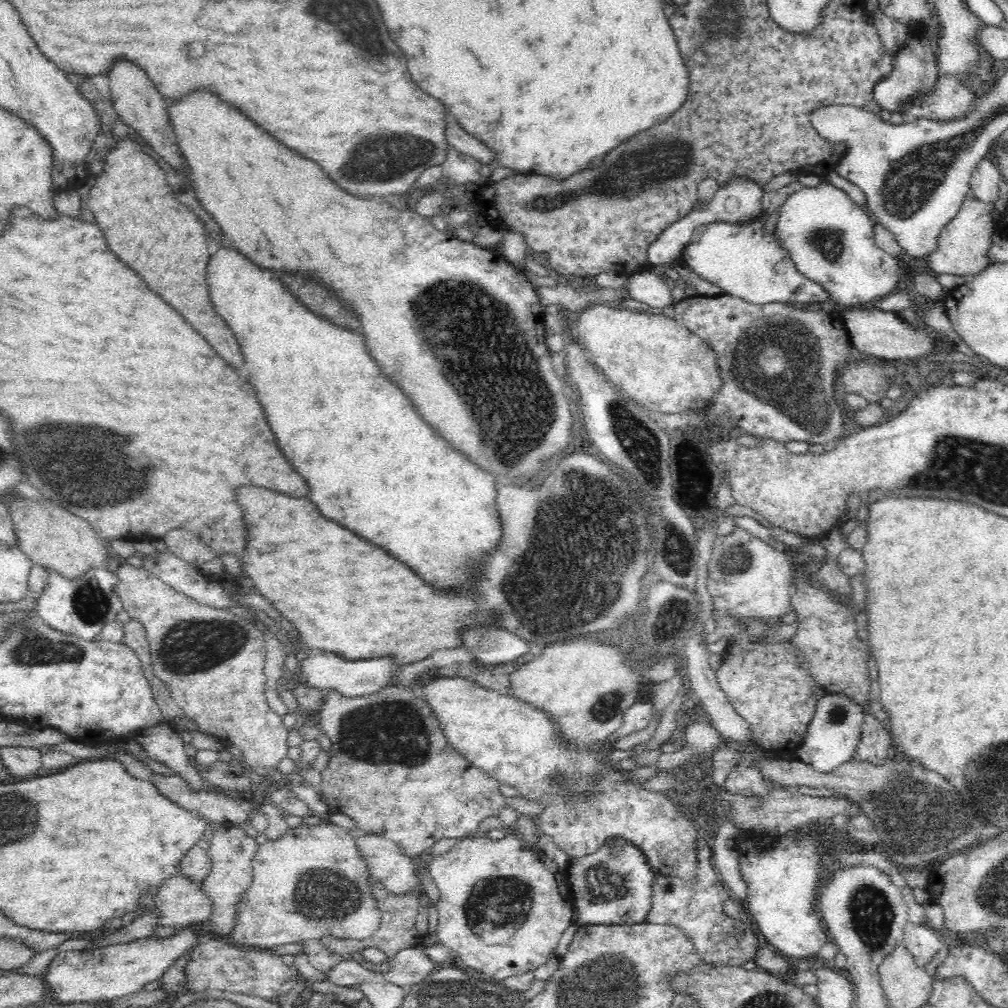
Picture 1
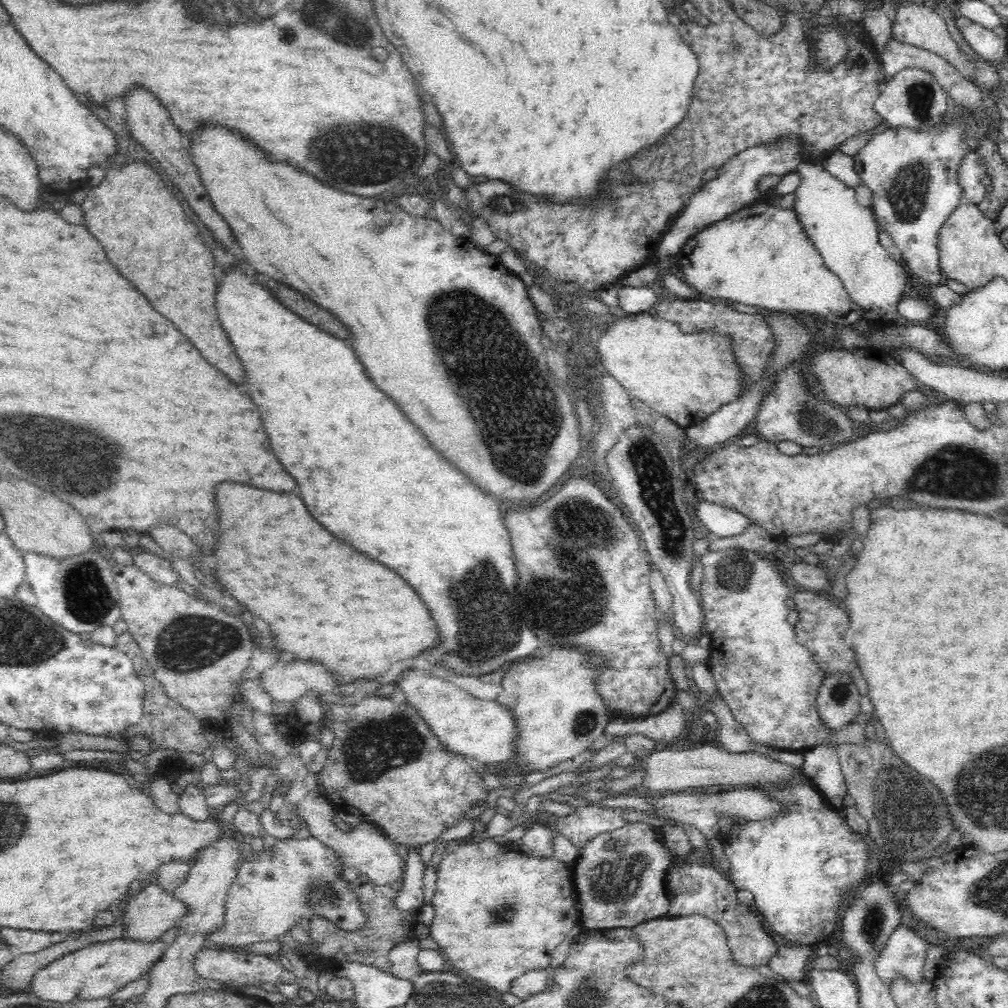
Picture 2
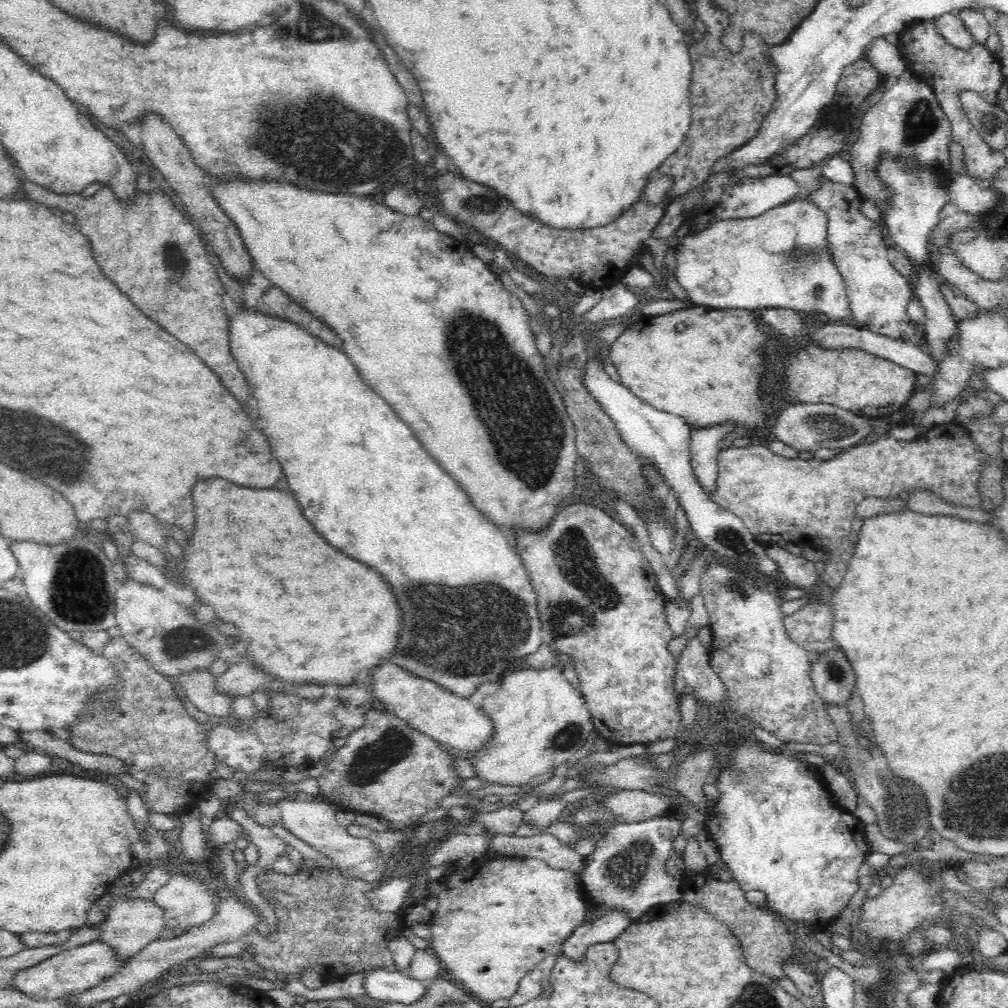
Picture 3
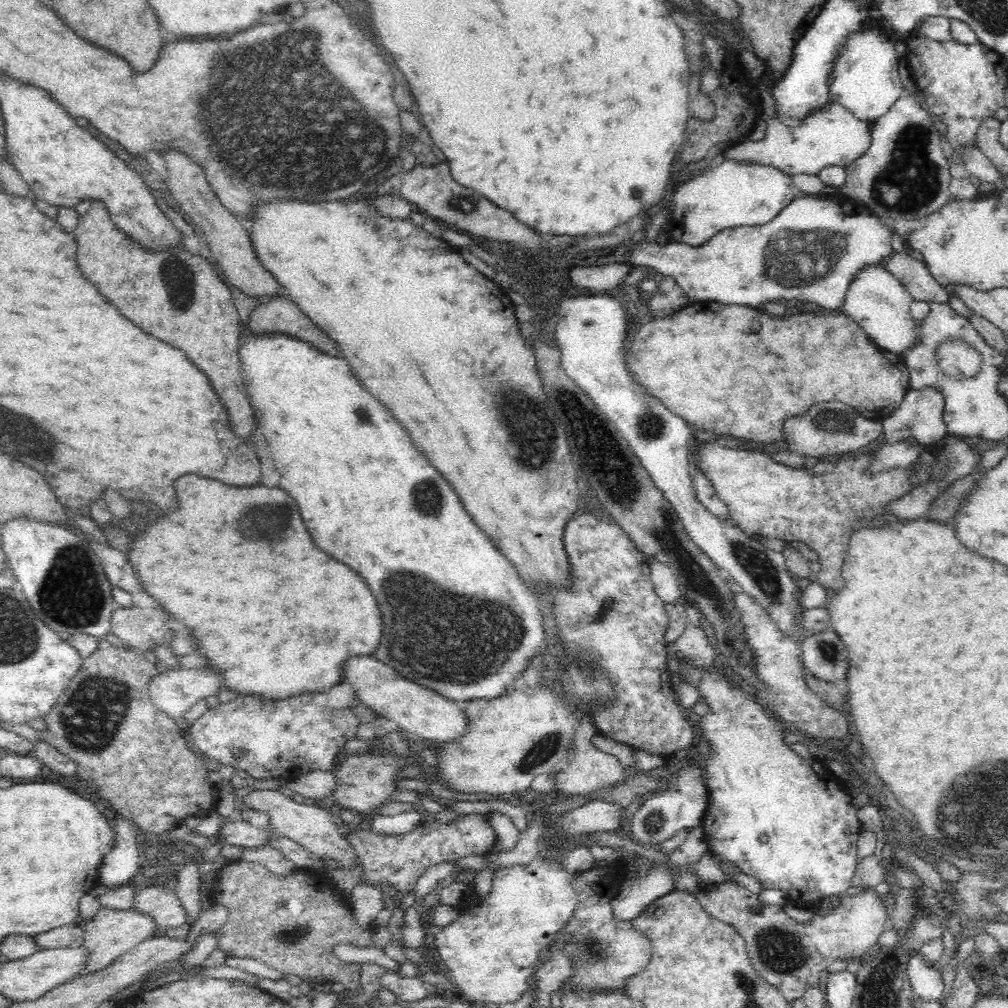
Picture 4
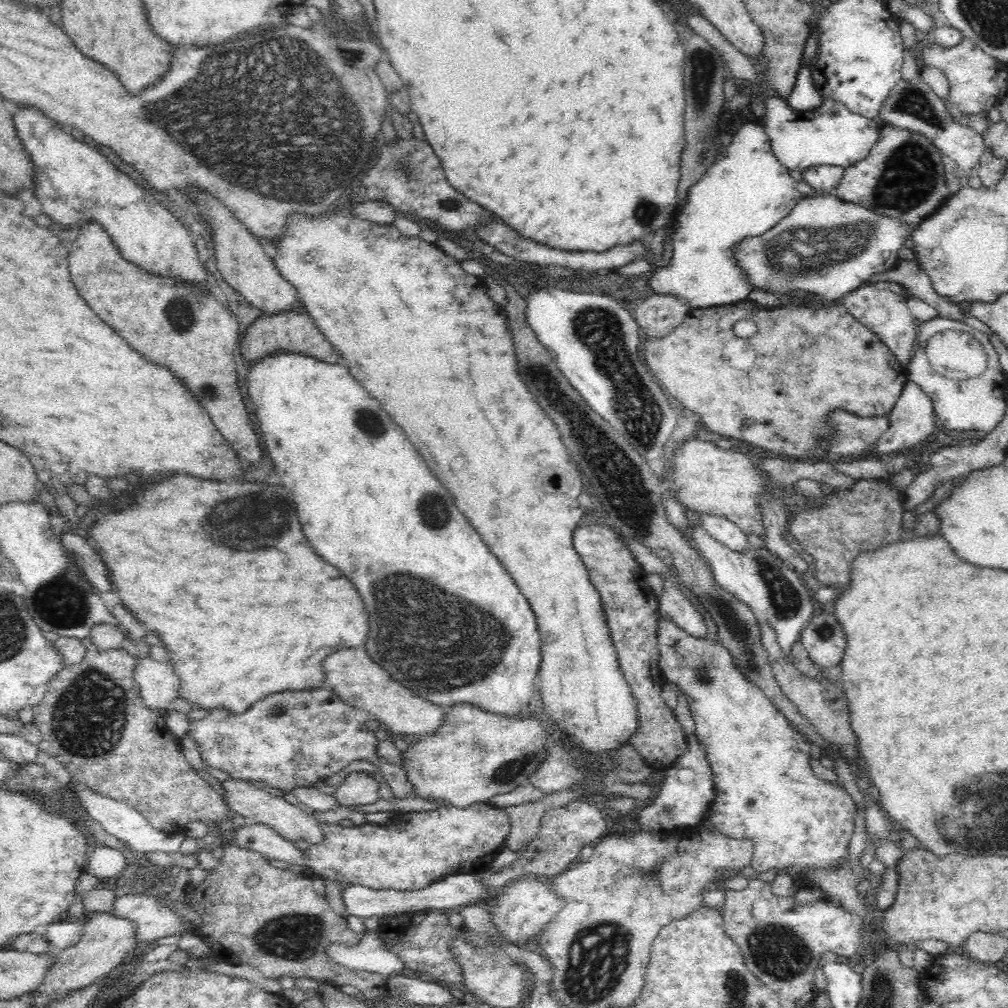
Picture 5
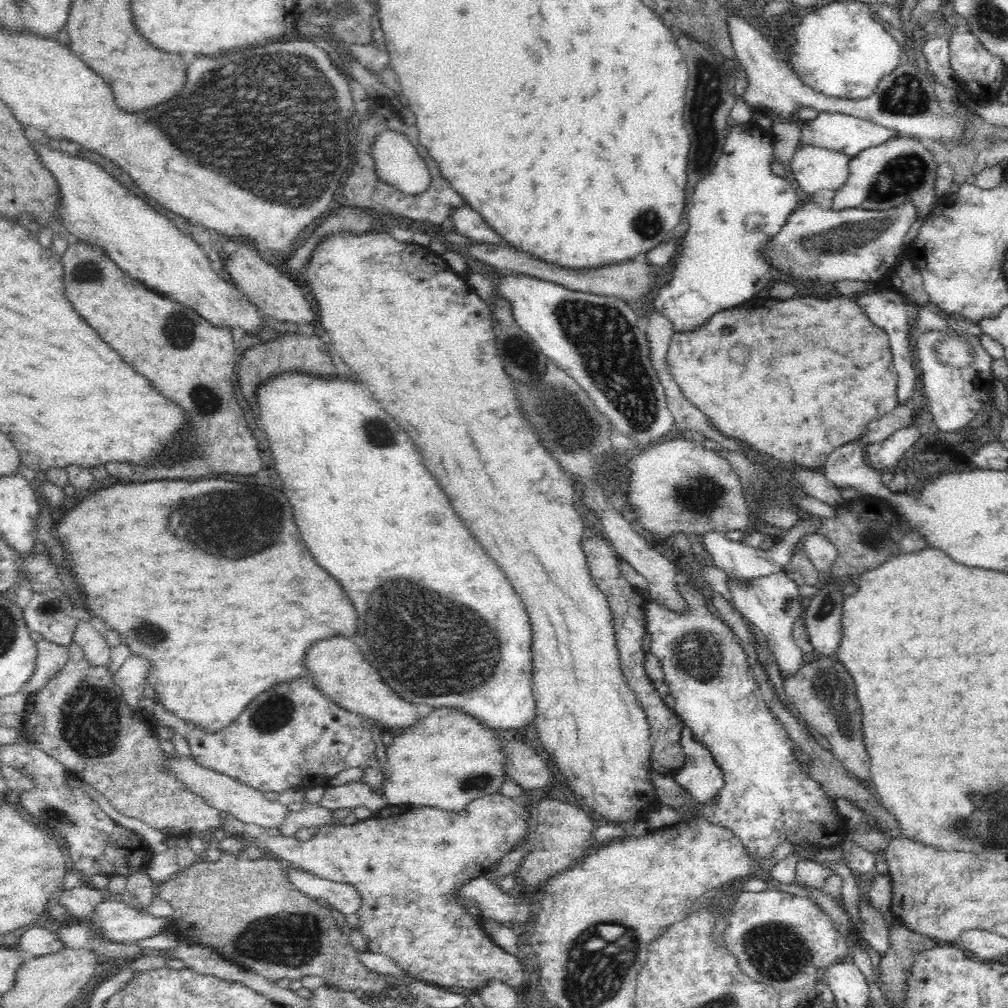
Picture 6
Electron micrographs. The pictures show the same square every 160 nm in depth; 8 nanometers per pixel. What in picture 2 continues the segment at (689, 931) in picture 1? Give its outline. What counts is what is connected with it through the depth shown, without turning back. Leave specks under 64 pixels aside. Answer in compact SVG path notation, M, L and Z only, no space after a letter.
M699 860L680 868L670 867L666 875L666 889L670 899L670 910L666 917L678 919L701 915L723 928L728 940L732 959L745 967L768 965L772 956L778 952L781 941L773 936L762 919L750 912L748 905L738 901L738 889L715 864L714 861Z

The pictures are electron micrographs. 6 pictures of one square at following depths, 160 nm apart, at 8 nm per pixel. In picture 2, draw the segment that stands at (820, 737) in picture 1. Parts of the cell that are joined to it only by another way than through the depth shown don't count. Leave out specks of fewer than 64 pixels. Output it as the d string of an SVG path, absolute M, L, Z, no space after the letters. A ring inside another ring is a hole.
M836 672L826 677L820 686L817 709L821 721L833 732L854 723L860 713L861 695L853 679L848 674ZM834 743L817 744L803 751L802 771L832 807L840 811L848 789L839 763L838 746Z

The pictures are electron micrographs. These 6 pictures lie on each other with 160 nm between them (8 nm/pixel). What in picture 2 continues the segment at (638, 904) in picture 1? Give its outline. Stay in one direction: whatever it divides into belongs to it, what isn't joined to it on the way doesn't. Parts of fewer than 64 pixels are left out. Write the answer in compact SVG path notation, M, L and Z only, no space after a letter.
M629 823L595 836L571 865L578 892L582 930L634 928L638 924L664 917L670 910L666 875L674 859L660 827L648 823Z

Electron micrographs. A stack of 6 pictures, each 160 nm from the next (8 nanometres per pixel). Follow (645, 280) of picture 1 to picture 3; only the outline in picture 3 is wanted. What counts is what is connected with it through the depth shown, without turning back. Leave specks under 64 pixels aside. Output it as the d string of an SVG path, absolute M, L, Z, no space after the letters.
M621 281L605 285L600 289L603 292L603 297L597 305L583 315L584 325L586 325L584 330L588 335L593 332L596 322L627 316L639 302L636 294L628 290Z

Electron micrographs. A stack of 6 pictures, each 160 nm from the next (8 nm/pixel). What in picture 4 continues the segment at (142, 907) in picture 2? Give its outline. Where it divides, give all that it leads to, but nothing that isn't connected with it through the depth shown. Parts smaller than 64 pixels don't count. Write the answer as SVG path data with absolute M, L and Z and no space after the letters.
M102 907L92 920L83 925L83 928L85 930L83 947L90 952L90 957L87 965L84 966L82 975L108 968L120 956L158 933L156 922L150 916L141 914L133 908L115 910L114 908Z

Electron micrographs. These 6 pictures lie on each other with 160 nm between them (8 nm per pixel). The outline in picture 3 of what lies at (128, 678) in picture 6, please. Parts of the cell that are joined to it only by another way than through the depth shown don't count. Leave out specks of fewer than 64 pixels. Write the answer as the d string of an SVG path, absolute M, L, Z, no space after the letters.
M231 664L229 669L217 677L216 689L230 696L252 696L254 692L262 692L264 684L270 684L274 678L256 668L256 664Z

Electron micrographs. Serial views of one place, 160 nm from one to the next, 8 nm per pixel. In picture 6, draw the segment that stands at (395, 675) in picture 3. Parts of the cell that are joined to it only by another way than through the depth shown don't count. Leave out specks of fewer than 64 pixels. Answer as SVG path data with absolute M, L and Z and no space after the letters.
M330 638L314 644L306 656L308 677L318 689L340 707L377 721L382 728L410 728L423 716L423 707L404 700L390 688L376 668L364 660L362 652L350 638Z

